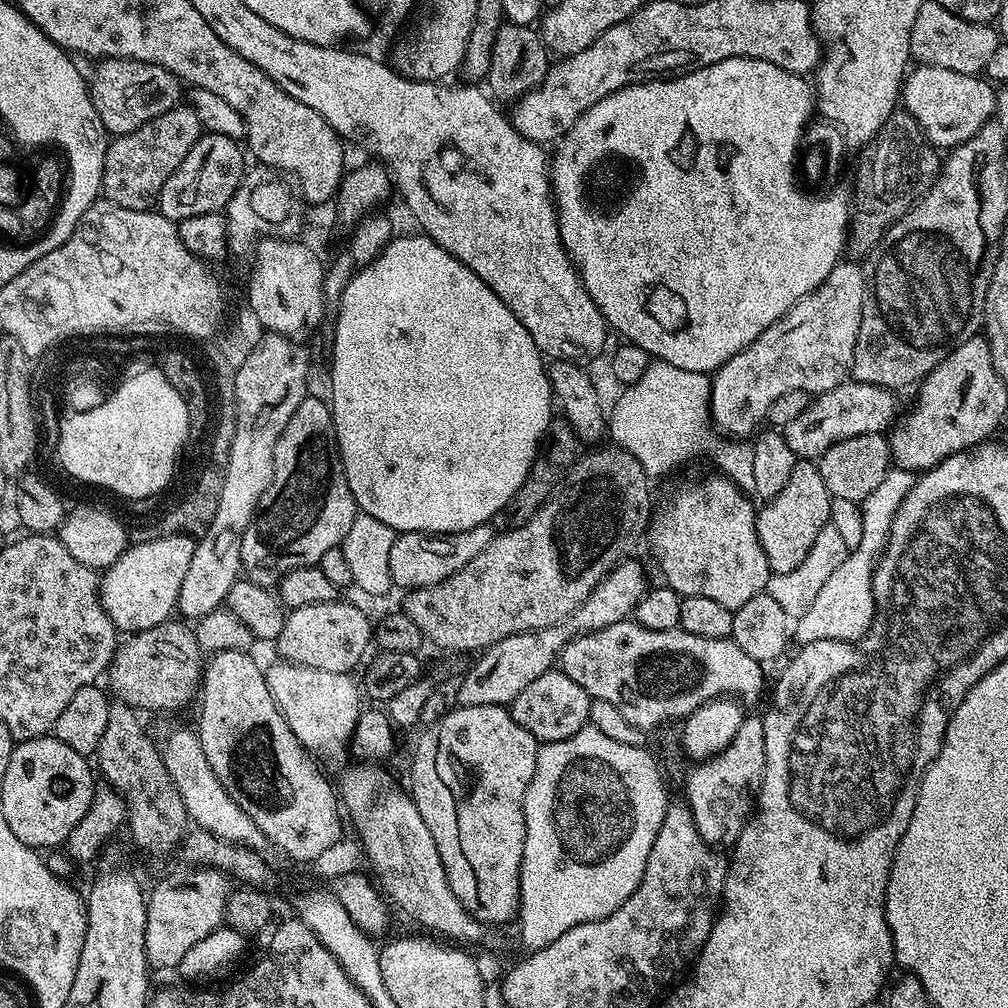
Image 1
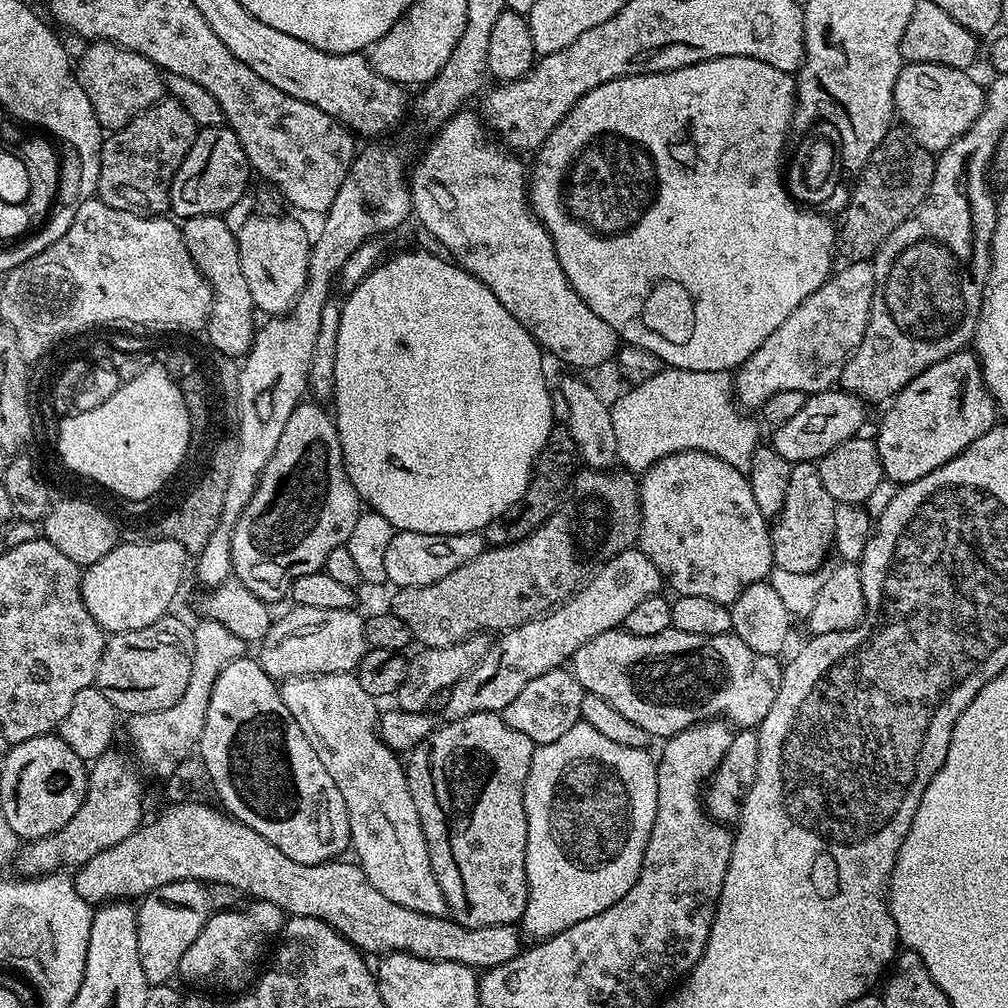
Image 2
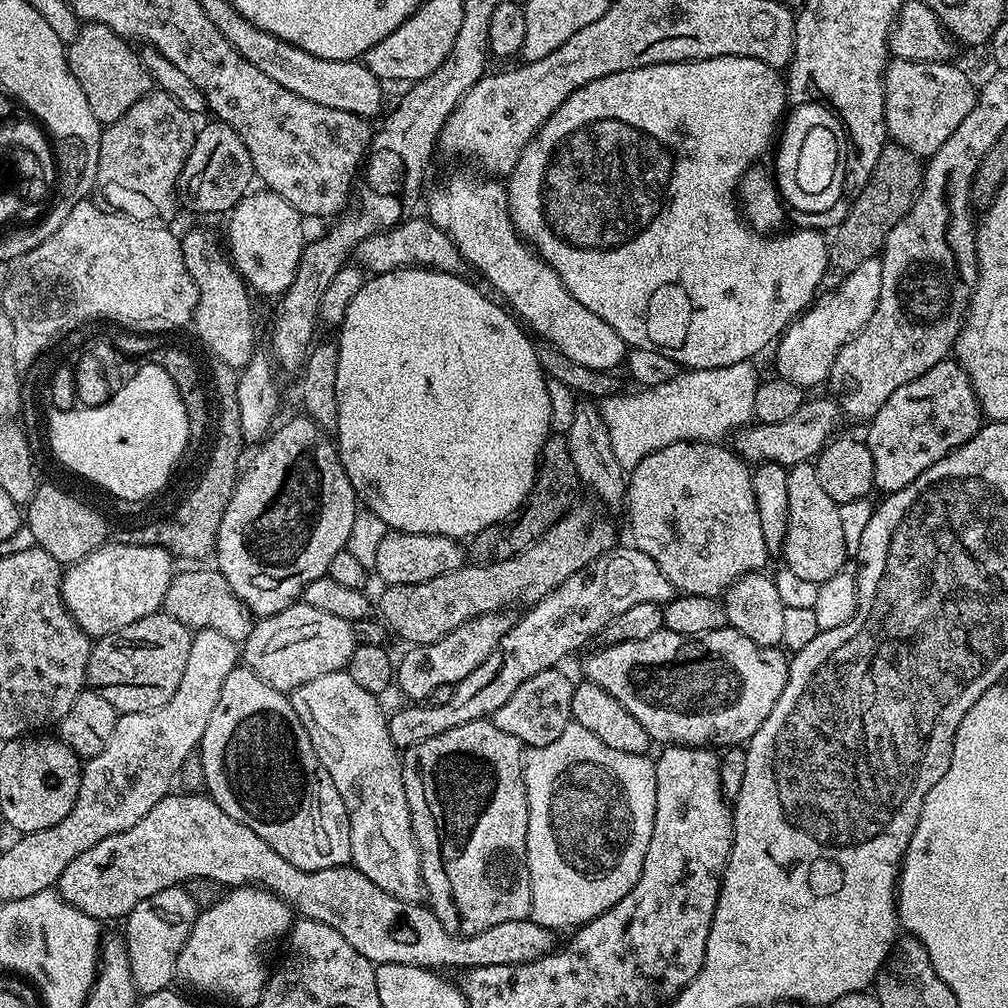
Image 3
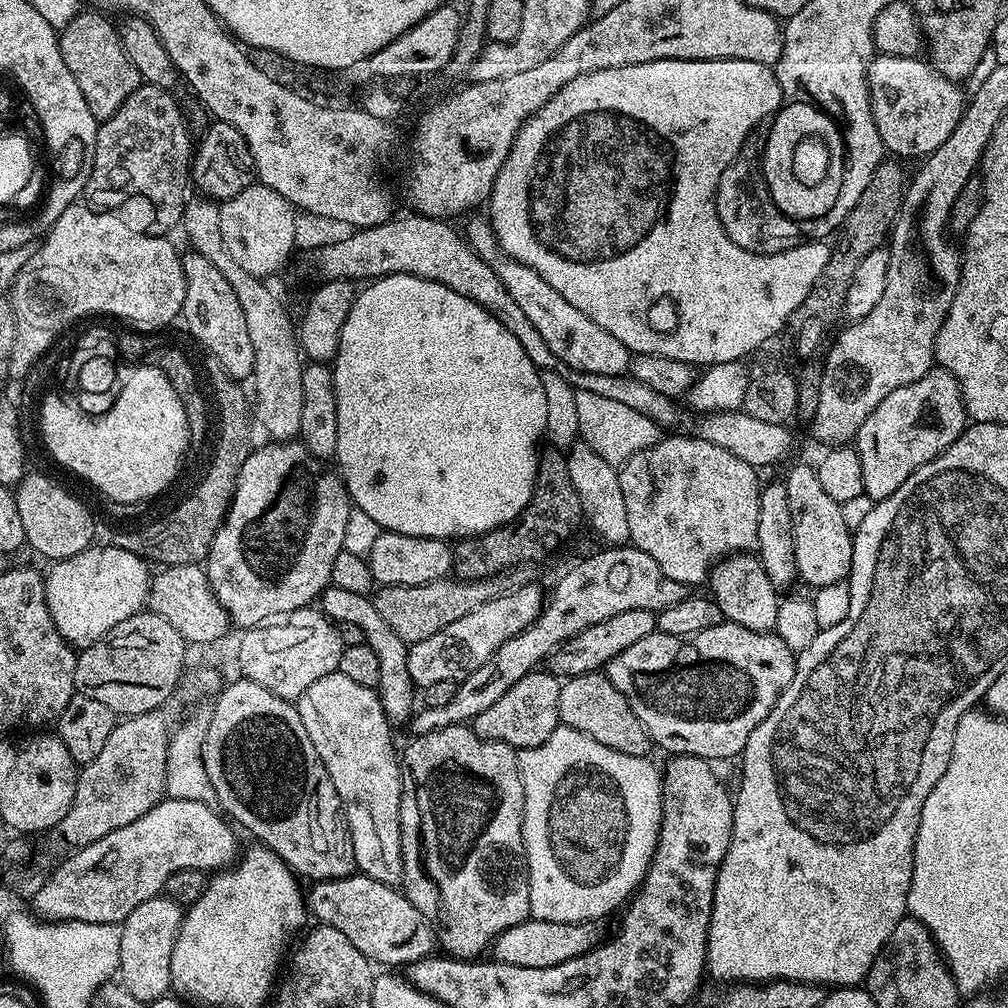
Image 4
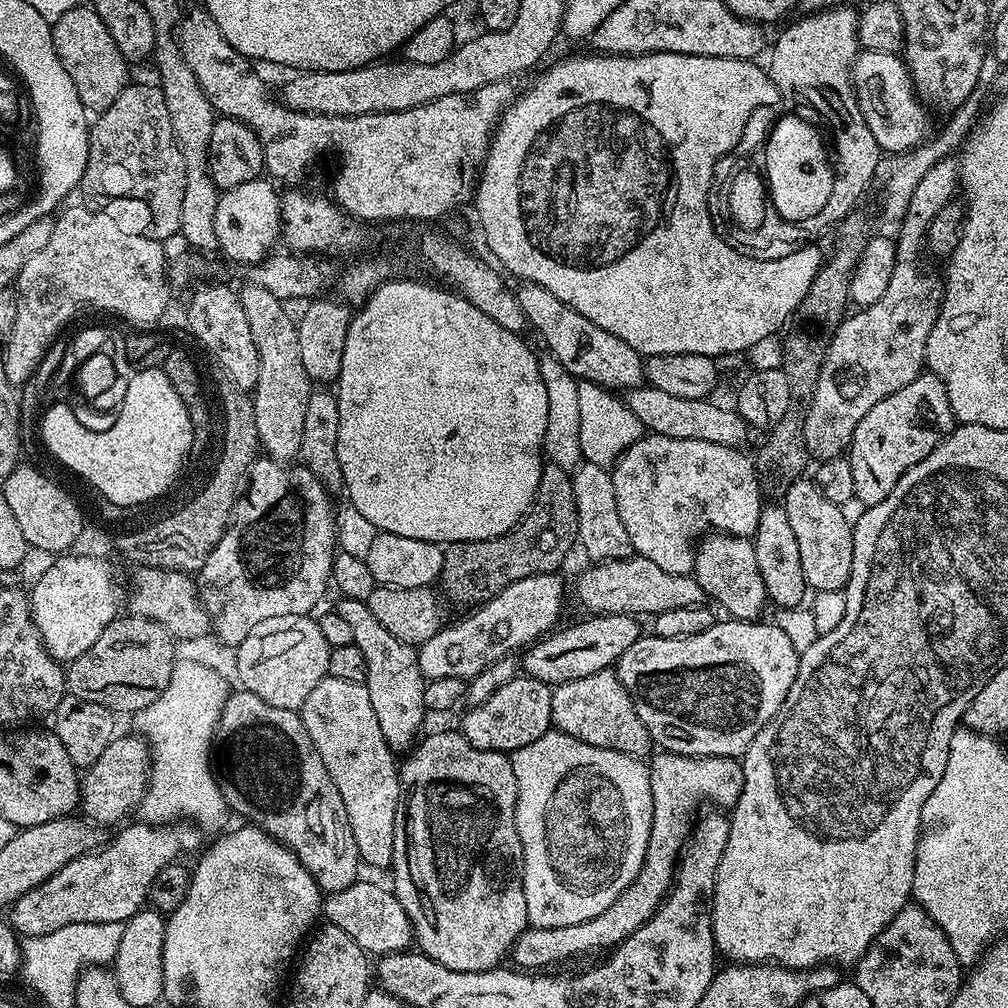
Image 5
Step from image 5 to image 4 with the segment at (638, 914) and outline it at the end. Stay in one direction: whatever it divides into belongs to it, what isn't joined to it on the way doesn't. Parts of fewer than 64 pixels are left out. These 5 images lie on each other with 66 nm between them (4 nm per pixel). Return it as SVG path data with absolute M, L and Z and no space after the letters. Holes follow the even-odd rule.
M527 919L518 922L518 926L510 926L510 930L502 930L492 943L490 956L495 963L506 966L558 966L562 962L570 962L570 958L578 958L601 943L602 935L595 923L575 924L574 922L546 922L545 920Z

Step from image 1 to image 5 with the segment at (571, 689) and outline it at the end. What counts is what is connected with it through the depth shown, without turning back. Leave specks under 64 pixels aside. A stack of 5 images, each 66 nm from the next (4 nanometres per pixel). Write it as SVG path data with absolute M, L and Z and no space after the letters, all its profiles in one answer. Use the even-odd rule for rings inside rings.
M518 674L506 686L494 690L486 702L473 705L460 726L461 735L466 737L475 749L494 750L511 754L522 746L530 746L542 738L553 727L552 723L553 685L538 682L534 678Z

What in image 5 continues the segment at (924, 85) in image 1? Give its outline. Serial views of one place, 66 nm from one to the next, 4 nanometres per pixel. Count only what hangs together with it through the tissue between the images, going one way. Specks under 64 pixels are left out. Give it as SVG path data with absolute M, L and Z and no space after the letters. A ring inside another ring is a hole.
M861 51L857 55L855 64L852 65L852 86L856 90L856 103L862 110L862 118L866 118L866 126L870 126L870 134L874 134L874 142L878 142L881 153L911 152L913 148L920 147L929 139L930 133L933 131L932 120L928 117L929 109L917 96L916 88L912 84L912 76L897 53L878 54L877 52Z

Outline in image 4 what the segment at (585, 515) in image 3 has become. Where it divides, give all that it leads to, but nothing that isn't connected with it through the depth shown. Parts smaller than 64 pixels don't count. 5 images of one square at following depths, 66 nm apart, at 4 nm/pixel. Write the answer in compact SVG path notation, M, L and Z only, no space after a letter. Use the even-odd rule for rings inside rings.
M445 578L426 582L418 586L384 586L375 593L374 599L378 614L386 621L386 626L398 634L407 645L422 642L422 638L430 638L430 634L438 634L442 626L450 626L457 618L470 614L470 610L478 610L482 602L497 595L491 579L462 580L459 578Z

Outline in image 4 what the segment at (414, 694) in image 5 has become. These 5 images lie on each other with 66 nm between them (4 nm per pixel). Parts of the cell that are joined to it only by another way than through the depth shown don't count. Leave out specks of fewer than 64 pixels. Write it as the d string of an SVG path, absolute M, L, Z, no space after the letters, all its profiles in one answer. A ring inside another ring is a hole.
M329 586L320 593L318 608L325 616L345 624L353 624L362 630L364 643L370 646L370 650L374 650L374 658L378 658L378 678L380 679L378 695L382 710L388 715L393 725L407 725L414 715L414 707L412 708L414 685L410 678L410 670L406 670L408 645L402 638L398 638L398 634L394 634L394 630L390 630L390 626L386 626L382 614L378 614L375 599L371 595L363 596Z

